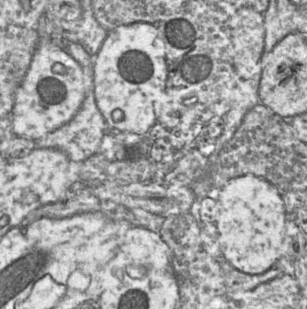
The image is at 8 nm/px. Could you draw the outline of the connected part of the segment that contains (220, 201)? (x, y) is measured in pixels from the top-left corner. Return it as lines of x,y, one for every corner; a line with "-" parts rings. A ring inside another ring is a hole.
252,174
231,179
216,195
217,227
222,258
237,270
261,274
280,258
285,236
286,212
277,189

